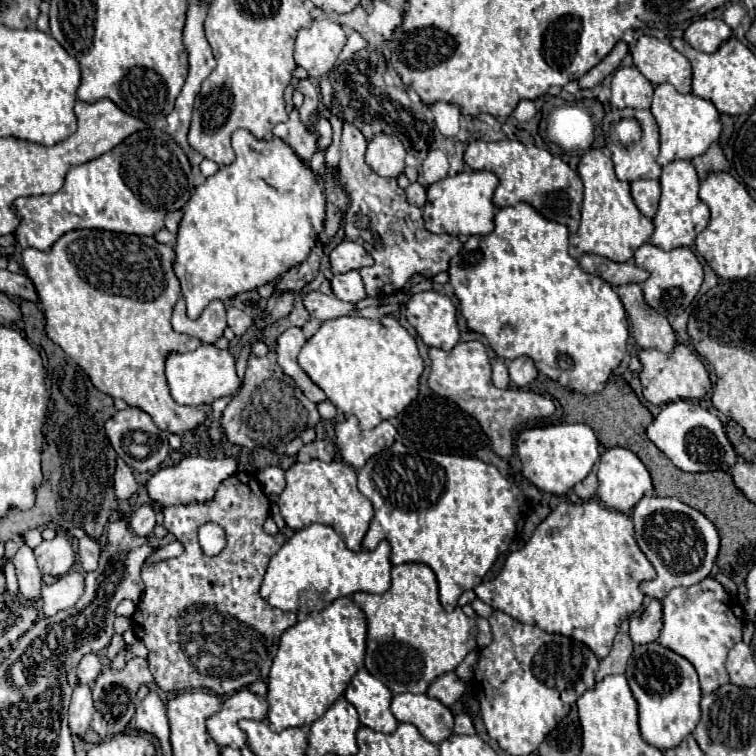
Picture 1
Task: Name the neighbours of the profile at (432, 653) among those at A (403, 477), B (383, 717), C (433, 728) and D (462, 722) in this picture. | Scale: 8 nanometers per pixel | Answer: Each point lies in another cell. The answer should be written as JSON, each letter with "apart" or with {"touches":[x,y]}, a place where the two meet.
{"A":{"touches":[436,582]},"B":{"touches":[379,679]},"C":{"touches":[410,693]},"D":"apart"}

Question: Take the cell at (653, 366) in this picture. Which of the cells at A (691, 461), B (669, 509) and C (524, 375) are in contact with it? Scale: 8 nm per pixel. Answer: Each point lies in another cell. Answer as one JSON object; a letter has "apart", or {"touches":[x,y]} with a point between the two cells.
{"A":{"touches":[680,398]},"B":"apart","C":"apart"}

